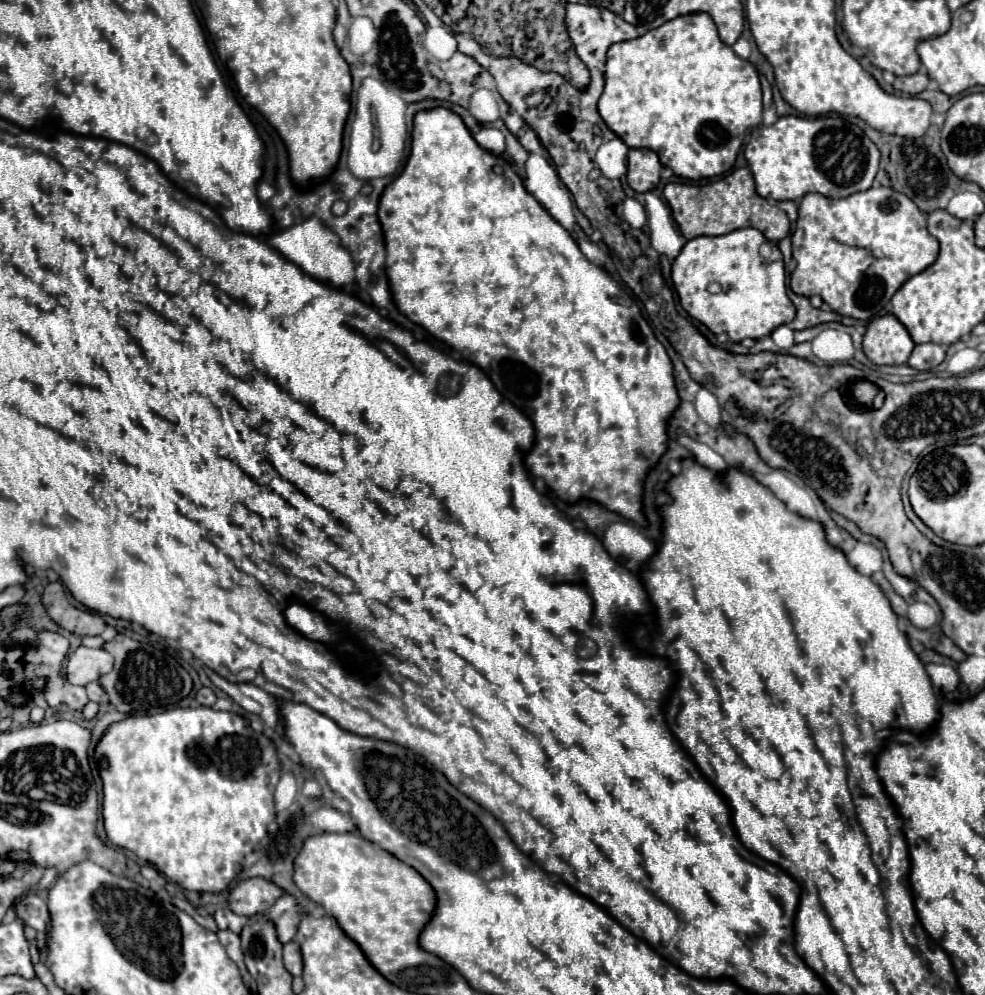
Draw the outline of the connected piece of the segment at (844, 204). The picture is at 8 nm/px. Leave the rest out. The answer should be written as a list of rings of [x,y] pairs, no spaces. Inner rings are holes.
[[[878,186],[878,188],[868,188],[864,192],[856,192],[848,198],[842,198],[842,200],[832,200],[832,198],[824,198],[820,194],[806,194],[800,202],[800,208],[798,208],[798,224],[796,224],[796,230],[792,234],[792,258],[796,260],[796,268],[794,272],[790,274],[790,288],[792,292],[800,294],[800,296],[820,296],[834,312],[838,312],[840,316],[848,316],[848,318],[856,318],[856,320],[870,320],[874,318],[892,298],[892,294],[914,274],[926,270],[938,256],[938,240],[934,236],[930,236],[930,232],[926,230],[926,220],[922,216],[922,212],[918,210],[918,206],[904,194],[892,190],[892,188],[884,188],[884,186]]]

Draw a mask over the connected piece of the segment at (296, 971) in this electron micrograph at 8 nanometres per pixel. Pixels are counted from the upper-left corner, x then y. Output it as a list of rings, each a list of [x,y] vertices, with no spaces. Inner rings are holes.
[[[288,942],[288,946],[284,946],[282,962],[284,962],[284,968],[292,976],[300,976],[302,974],[302,958],[300,958],[300,950],[298,950],[296,942]]]

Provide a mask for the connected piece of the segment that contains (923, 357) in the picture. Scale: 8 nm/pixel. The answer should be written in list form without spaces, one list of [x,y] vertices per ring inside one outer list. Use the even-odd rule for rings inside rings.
[[[930,342],[918,344],[918,346],[914,346],[914,350],[908,358],[908,366],[914,370],[920,370],[920,372],[934,370],[944,362],[944,356],[946,356],[946,348],[940,344],[930,344]]]

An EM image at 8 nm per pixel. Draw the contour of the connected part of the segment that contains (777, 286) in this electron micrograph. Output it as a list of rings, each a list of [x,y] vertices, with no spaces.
[[[740,228],[722,236],[698,236],[688,240],[672,262],[672,282],[680,306],[714,334],[726,332],[734,342],[768,336],[776,326],[792,322],[796,308],[786,294],[780,250],[772,246],[778,260],[774,260],[774,256],[762,258],[760,246],[764,242],[764,234],[756,228]]]

